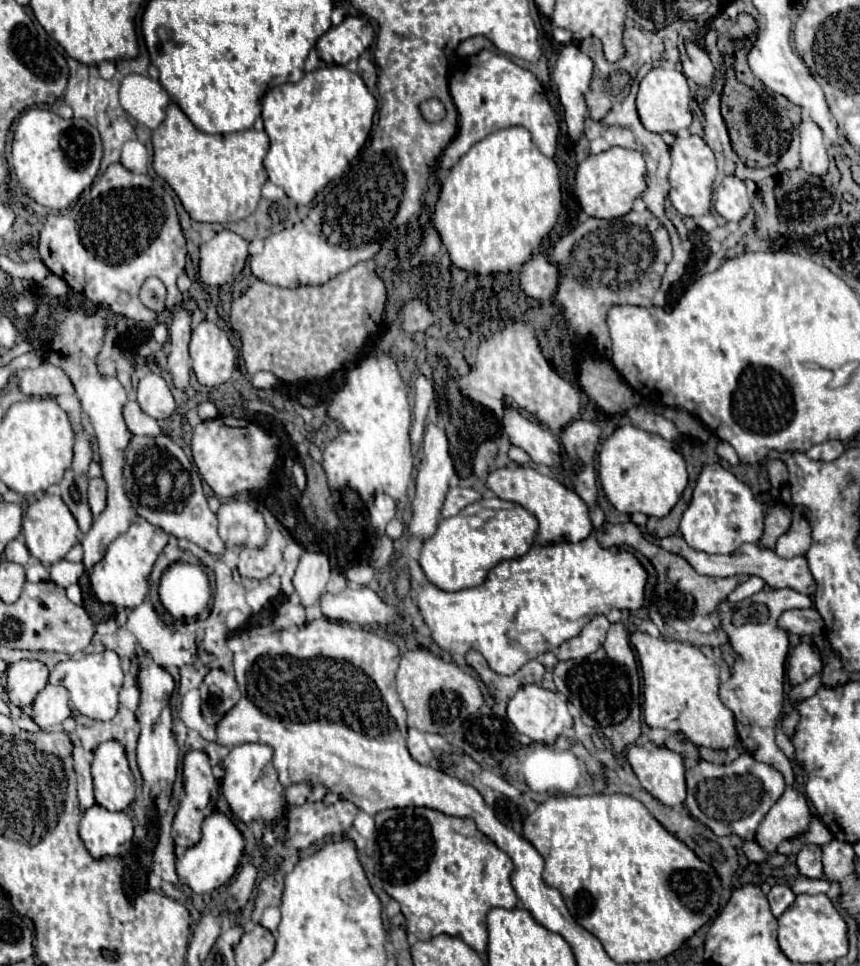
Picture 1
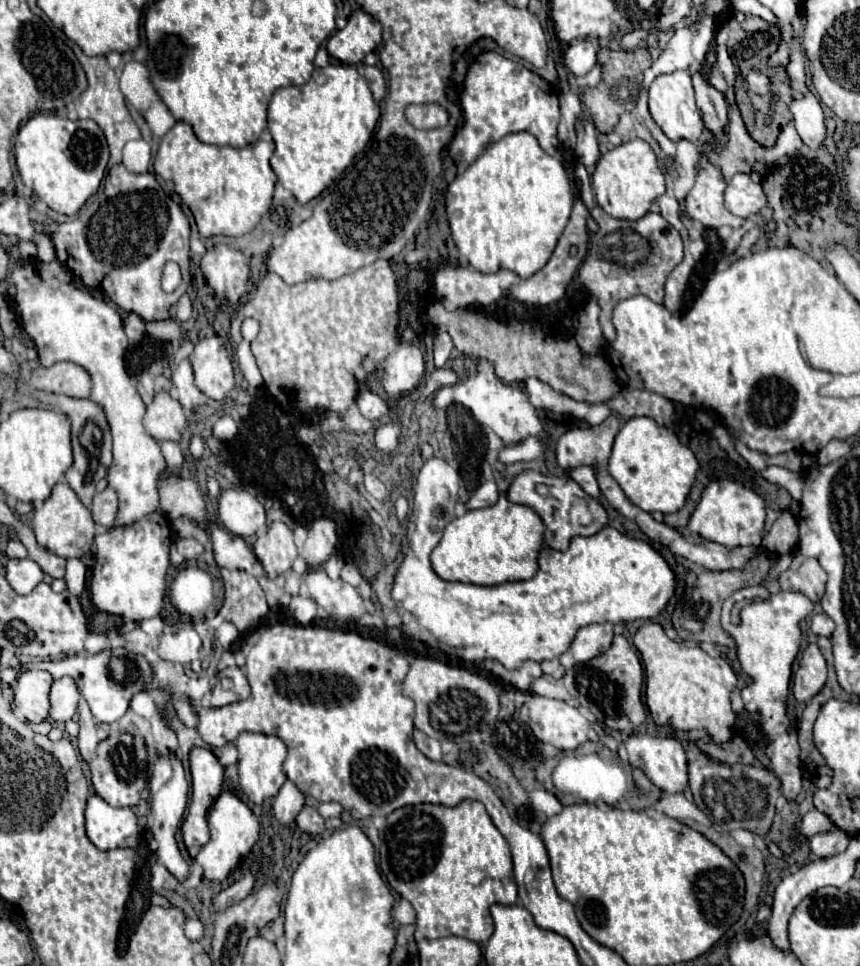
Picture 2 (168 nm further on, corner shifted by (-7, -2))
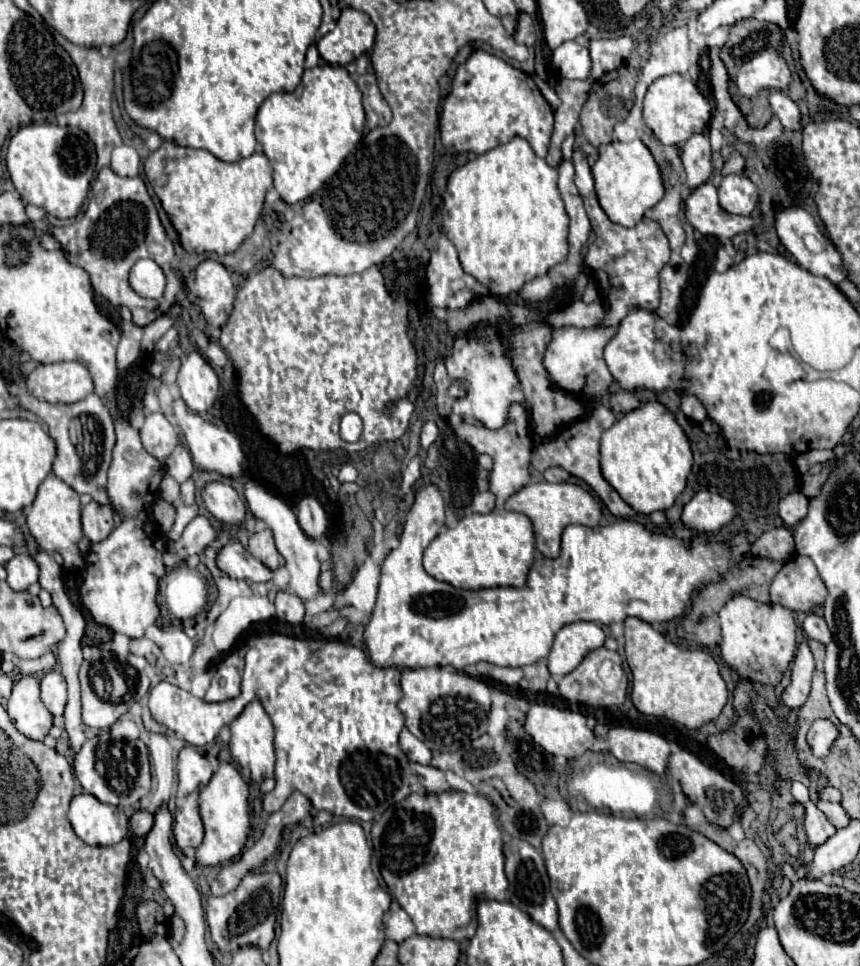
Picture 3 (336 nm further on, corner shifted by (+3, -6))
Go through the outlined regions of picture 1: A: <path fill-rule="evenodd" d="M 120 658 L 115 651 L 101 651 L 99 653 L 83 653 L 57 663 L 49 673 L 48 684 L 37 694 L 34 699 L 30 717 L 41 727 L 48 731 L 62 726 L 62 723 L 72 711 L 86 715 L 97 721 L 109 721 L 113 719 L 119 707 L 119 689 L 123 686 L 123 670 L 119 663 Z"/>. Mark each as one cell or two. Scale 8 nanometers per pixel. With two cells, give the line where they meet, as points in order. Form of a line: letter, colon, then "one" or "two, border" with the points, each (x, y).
A: two, border (48, 683), (60, 684), (65, 688), (69, 705), (73, 709)

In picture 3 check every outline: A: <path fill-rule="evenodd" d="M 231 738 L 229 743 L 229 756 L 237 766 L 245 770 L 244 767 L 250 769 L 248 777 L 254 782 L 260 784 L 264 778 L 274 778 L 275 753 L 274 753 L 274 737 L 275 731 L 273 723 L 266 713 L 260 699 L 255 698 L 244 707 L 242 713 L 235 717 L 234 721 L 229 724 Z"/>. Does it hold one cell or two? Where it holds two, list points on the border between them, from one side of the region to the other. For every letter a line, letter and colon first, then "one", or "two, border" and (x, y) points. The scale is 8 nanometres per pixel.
A: one

